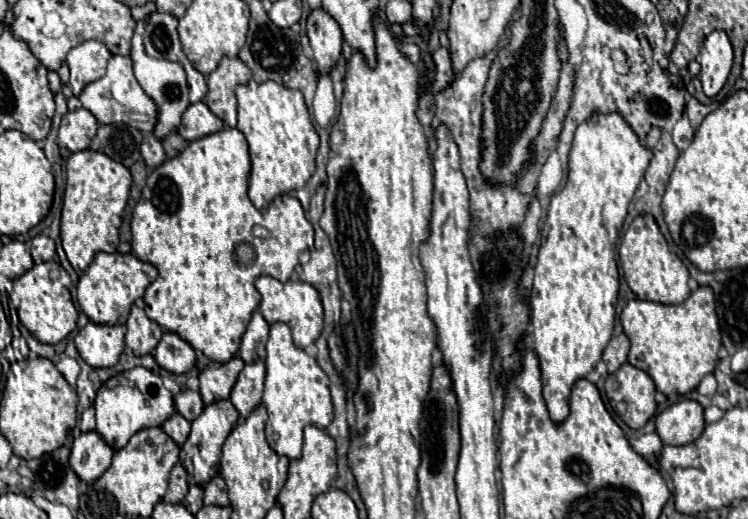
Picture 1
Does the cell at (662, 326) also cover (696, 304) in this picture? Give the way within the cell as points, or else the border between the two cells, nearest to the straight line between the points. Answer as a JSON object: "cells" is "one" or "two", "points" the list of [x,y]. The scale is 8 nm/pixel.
{"cells":"one","points":[[676,335]]}

